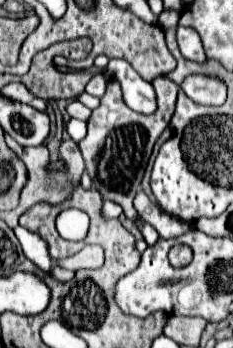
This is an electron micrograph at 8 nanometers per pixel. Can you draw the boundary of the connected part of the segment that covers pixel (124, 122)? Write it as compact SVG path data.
M156 77L152 81L152 87L156 87L158 109L152 115L142 115L126 107L120 84L114 79L110 80L106 95L100 99L100 107L96 107L92 111L92 117L88 119L88 135L78 143L86 161L86 171L92 177L92 185L102 193L102 197L118 203L124 209L126 217L138 225L148 245L154 245L158 241L158 231L152 225L138 219L138 213L132 201L136 191L140 189L140 179L144 175L152 147L172 119L176 95L180 89L168 77Z

